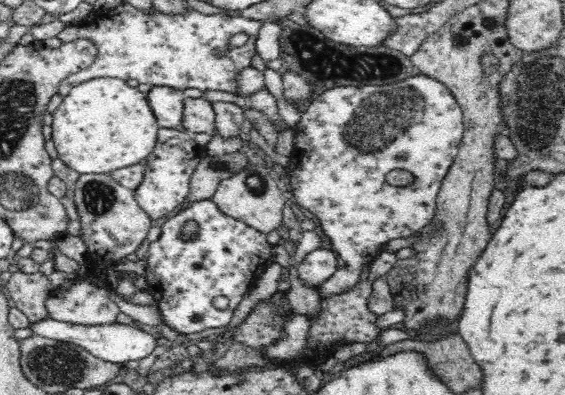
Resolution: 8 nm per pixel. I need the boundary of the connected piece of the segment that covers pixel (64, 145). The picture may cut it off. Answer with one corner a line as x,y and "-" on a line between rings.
99,77
70,89
53,113
51,129
58,158
69,169
80,174
107,174
149,156
160,128
145,94
115,77

